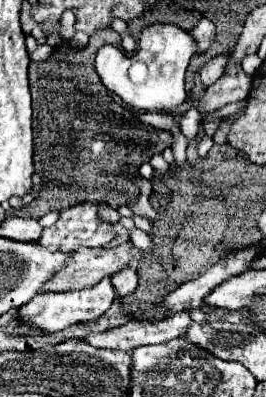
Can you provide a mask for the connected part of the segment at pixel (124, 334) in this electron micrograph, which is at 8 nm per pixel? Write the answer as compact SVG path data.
M181 311L161 321L129 321L127 325L121 325L105 333L89 333L85 339L95 347L131 351L133 347L139 347L139 345L165 343L173 337L185 335L191 323L193 319L189 311Z

